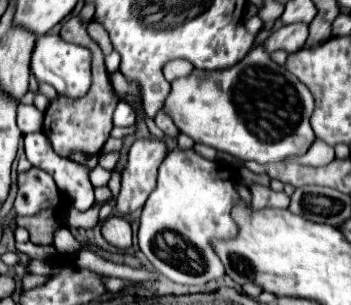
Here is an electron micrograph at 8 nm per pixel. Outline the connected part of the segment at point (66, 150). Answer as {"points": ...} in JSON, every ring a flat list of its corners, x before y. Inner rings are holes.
{"points":[[72,16,68,22,62,24,62,30,60,30,60,36,64,40,82,44,82,46,86,46,92,52,92,88,80,100,70,100,70,98,58,96,58,100,52,100,50,108,46,110,42,132,48,136,52,148,54,148,54,152,58,156,68,156,72,150,80,150,80,152,86,152,86,154,100,152,102,146,104,146,104,142,110,136,110,130,112,130,112,112,114,112,114,108,118,104,118,98,112,94,112,84,110,84,108,72,104,68,102,50,88,36,86,26,88,24,82,22,80,16]]}

